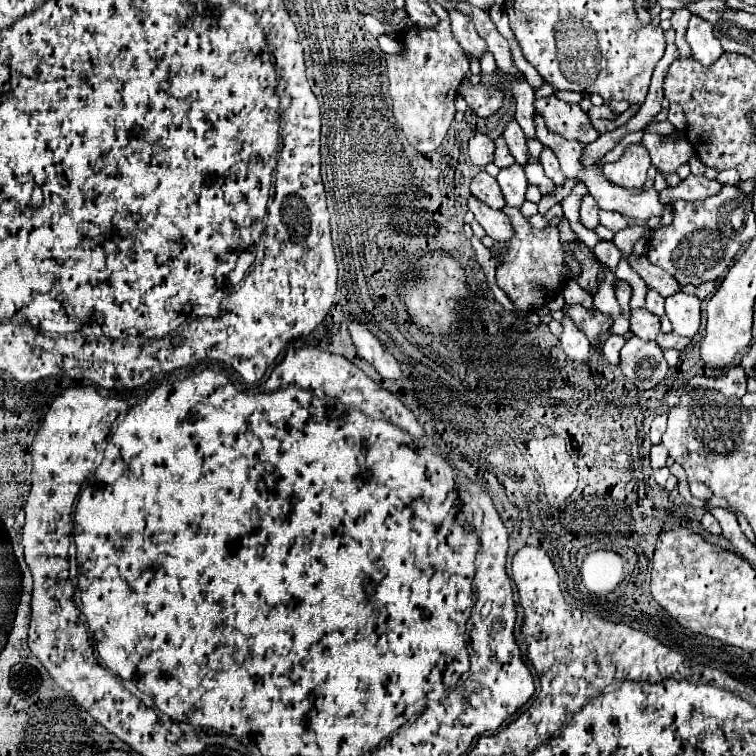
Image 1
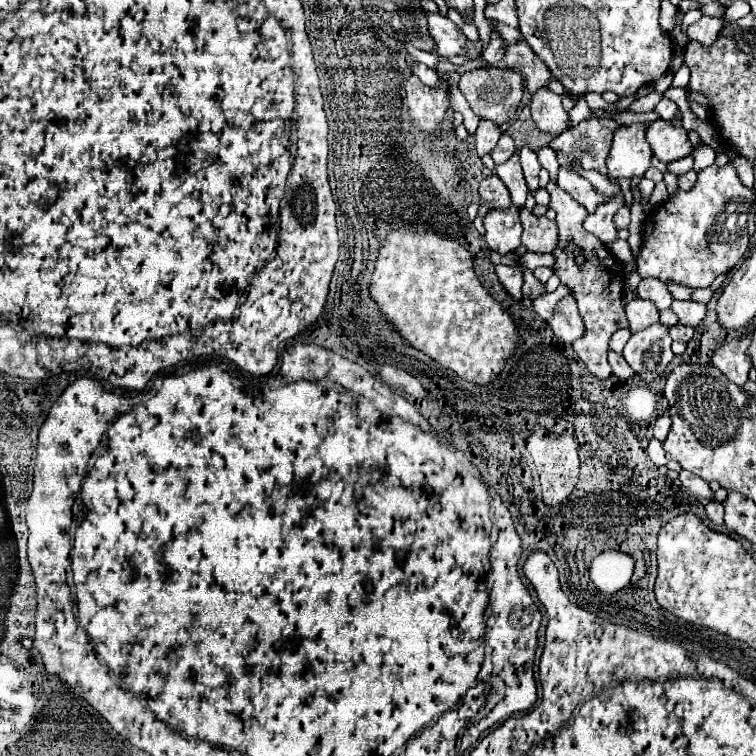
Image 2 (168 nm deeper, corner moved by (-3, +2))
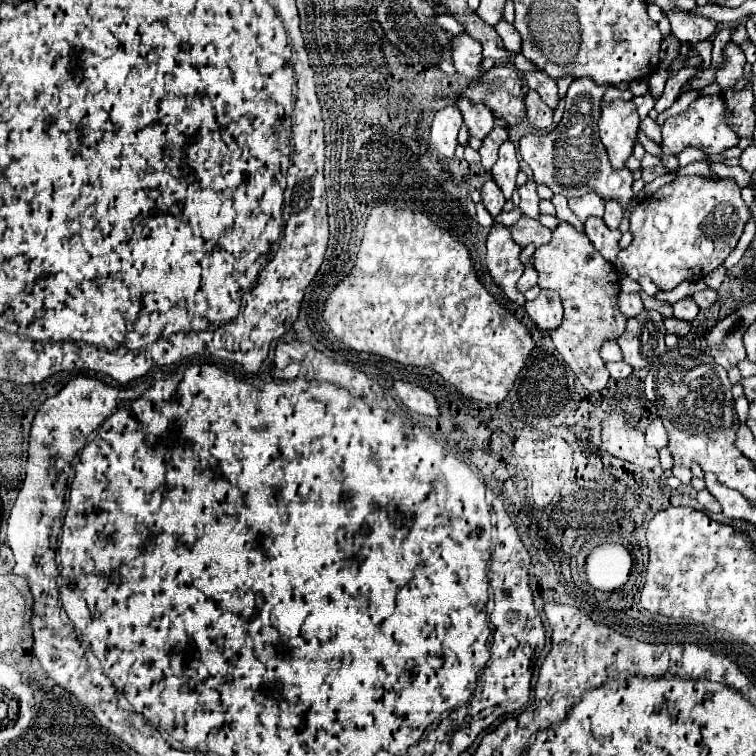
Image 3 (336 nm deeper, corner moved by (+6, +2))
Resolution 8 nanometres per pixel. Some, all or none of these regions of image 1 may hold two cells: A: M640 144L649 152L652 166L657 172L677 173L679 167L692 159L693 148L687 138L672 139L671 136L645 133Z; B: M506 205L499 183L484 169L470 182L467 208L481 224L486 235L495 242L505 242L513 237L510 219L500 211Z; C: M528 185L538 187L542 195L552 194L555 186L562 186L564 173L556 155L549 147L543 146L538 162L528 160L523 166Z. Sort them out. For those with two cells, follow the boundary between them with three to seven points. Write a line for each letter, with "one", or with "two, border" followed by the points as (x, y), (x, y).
A: one
B: two, border (470, 194), (472, 193), (483, 202), (499, 210)
C: two, border (538, 161), (541, 169), (556, 185)

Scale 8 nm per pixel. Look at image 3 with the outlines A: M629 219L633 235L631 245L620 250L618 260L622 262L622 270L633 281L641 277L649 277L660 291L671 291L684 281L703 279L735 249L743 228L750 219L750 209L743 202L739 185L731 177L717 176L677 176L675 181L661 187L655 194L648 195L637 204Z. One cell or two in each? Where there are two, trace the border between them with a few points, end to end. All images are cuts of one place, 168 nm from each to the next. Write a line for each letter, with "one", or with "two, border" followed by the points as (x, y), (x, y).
A: one

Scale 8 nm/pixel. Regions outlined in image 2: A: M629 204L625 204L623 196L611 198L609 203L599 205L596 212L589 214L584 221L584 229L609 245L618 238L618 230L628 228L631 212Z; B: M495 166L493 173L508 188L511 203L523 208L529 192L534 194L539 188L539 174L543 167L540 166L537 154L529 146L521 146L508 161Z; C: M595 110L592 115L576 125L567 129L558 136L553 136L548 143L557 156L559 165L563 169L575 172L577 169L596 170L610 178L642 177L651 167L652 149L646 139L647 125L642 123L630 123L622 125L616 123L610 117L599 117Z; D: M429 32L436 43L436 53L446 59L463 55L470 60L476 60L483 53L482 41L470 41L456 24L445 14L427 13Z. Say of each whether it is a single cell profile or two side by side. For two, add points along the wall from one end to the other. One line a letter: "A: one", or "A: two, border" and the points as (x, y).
A: two, border (625, 204), (612, 216), (613, 223), (619, 229)
B: two, border (518, 151), (520, 167), (529, 191)
C: two, border (619, 124), (611, 136), (611, 143), (605, 158), (606, 168), (610, 176)
D: one

